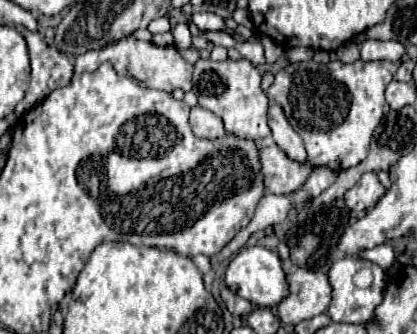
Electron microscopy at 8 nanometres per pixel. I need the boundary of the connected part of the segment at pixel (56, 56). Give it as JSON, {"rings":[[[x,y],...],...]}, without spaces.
{"rings":[[[22,31],[28,51],[30,51],[30,63],[32,63],[32,83],[24,95],[24,101],[18,103],[16,115],[24,115],[32,107],[36,107],[50,91],[56,91],[58,87],[66,87],[74,75],[74,63],[54,47],[50,47],[40,33]]]}

